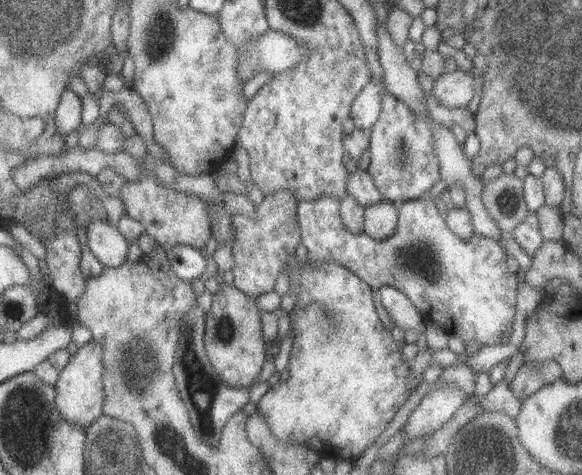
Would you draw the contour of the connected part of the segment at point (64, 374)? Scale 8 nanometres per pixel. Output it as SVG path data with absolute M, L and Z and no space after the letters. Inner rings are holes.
M89 341L77 347L77 351L69 356L67 364L58 371L56 382L53 385L55 390L54 403L59 415L83 430L97 419L101 414L103 404L103 388L101 372L101 345Z

